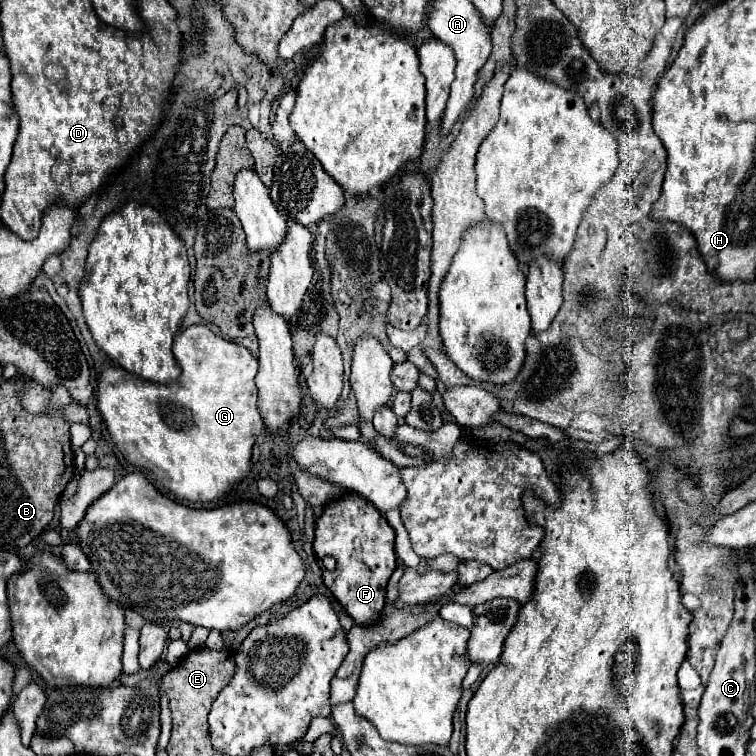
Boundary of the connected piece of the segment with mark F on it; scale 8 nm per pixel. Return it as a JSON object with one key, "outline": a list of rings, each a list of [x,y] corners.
{"outline":[[[354,493],[328,503],[316,521],[314,553],[322,567],[324,585],[356,625],[374,623],[376,617],[382,617],[386,607],[386,585],[396,569],[396,551],[394,529],[376,507],[370,507],[370,503]]]}

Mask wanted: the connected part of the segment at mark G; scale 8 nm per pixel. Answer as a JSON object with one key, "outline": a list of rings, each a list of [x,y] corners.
{"outline":[[[192,325],[184,331],[180,331],[174,339],[174,355],[176,355],[176,361],[180,363],[182,367],[182,375],[176,383],[172,385],[158,385],[158,383],[146,383],[126,371],[122,371],[120,367],[106,367],[100,377],[98,377],[98,409],[102,413],[102,419],[116,443],[116,447],[120,449],[120,453],[124,455],[126,461],[130,461],[132,465],[136,465],[140,471],[144,471],[148,477],[156,479],[156,487],[164,489],[166,493],[170,493],[176,501],[184,503],[184,505],[190,505],[190,507],[212,507],[212,505],[218,505],[222,503],[248,475],[250,475],[250,459],[252,459],[252,447],[256,443],[256,437],[264,431],[264,425],[262,425],[262,419],[260,419],[260,413],[258,413],[258,407],[256,407],[256,401],[258,401],[258,389],[256,389],[256,383],[254,383],[254,377],[258,373],[258,359],[244,347],[244,345],[238,345],[238,343],[230,343],[218,335],[214,335],[206,325]]]}

